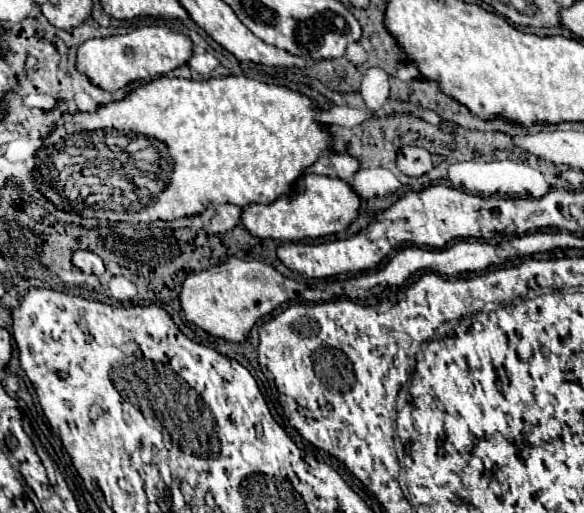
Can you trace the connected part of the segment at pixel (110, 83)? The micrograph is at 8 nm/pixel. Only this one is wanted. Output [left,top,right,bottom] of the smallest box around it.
[77,25,193,91]

